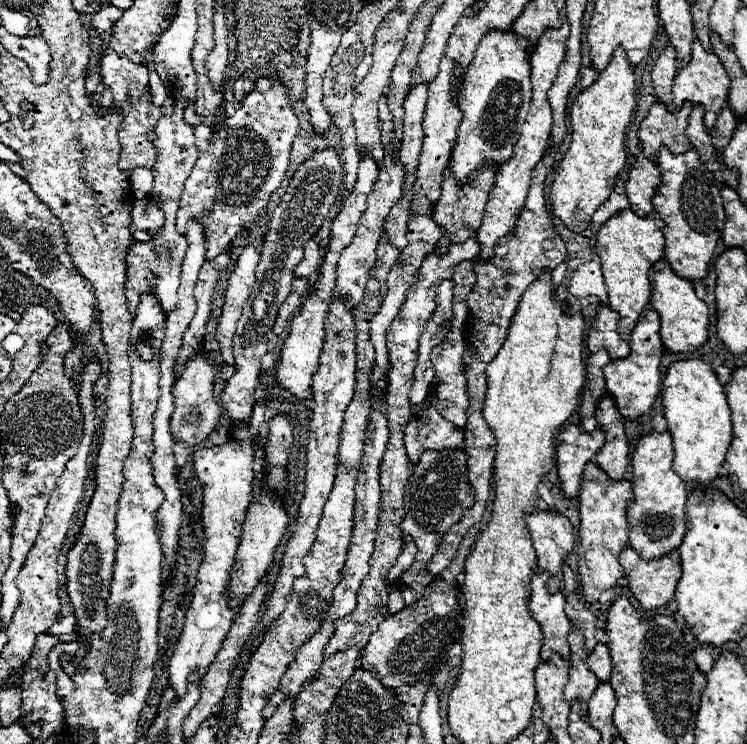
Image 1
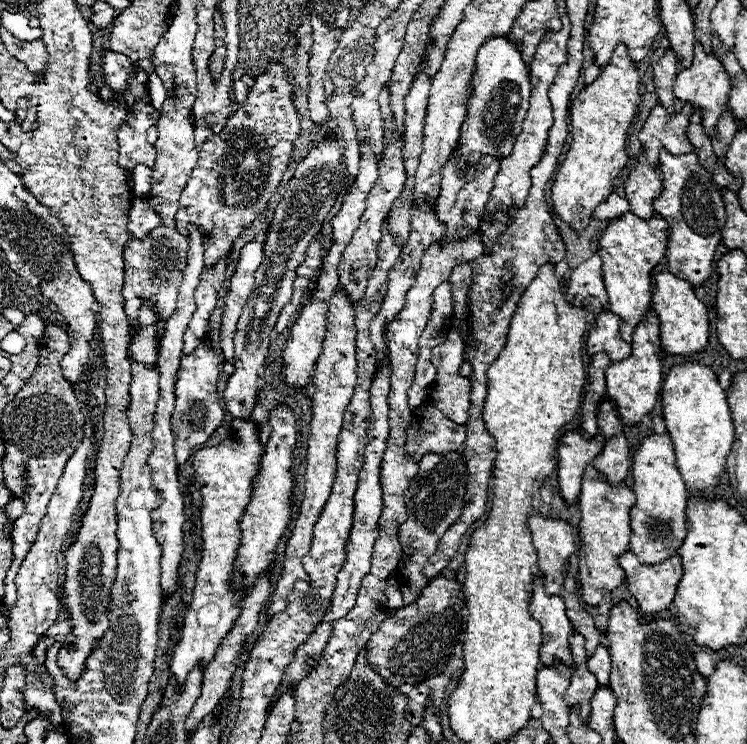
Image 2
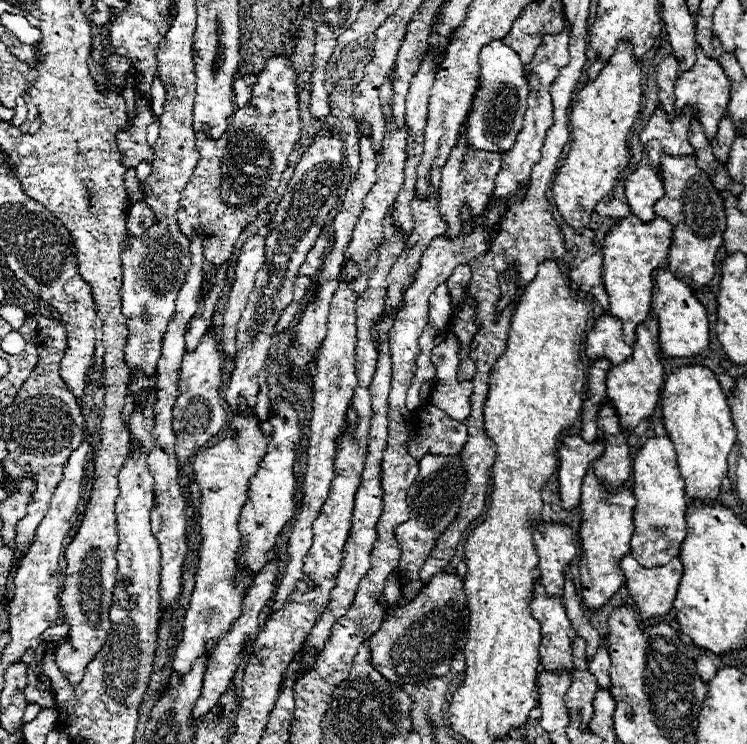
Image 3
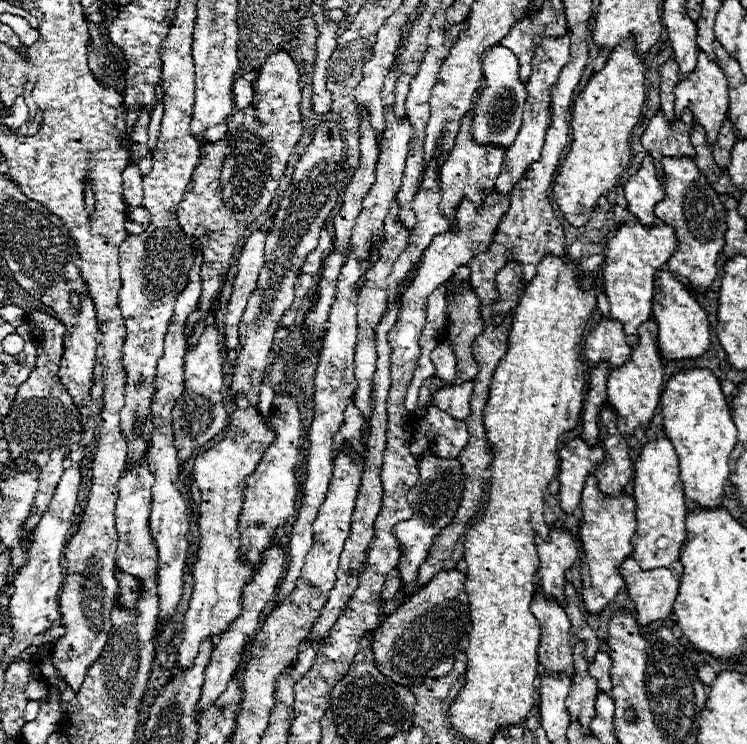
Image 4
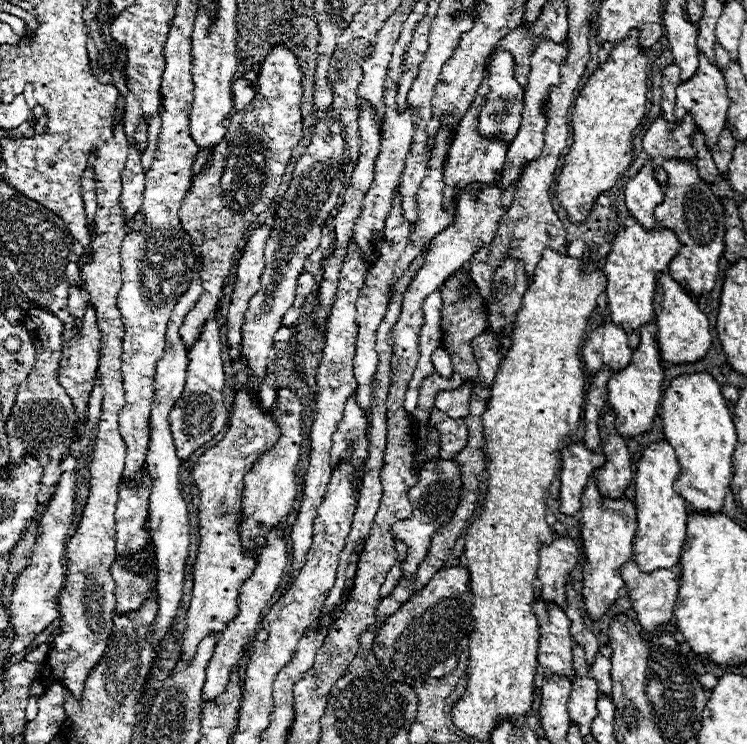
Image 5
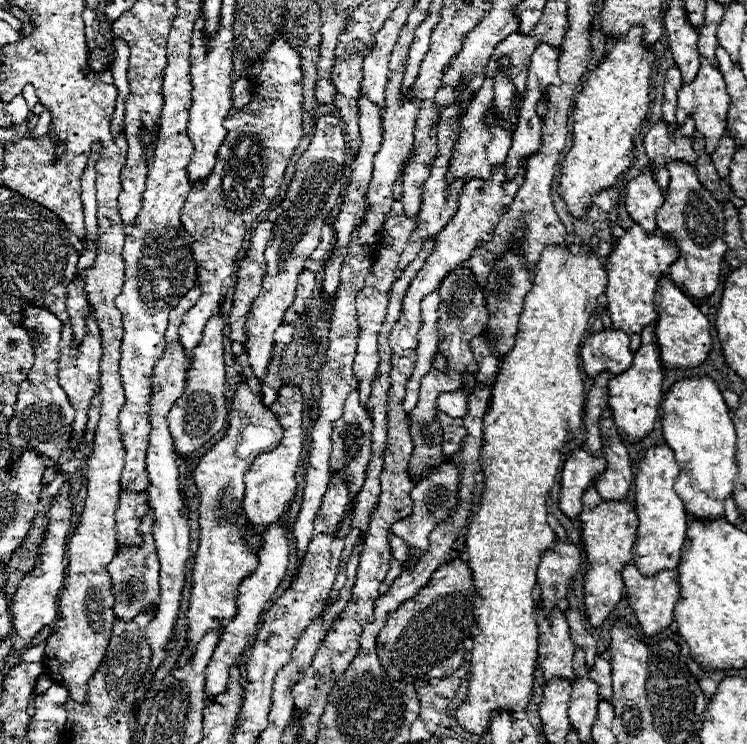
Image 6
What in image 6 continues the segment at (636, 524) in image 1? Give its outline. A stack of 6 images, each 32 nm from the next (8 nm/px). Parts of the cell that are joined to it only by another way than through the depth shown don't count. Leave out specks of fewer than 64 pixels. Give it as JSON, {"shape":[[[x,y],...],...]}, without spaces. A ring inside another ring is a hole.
{"shape":[[[666,444],[646,450],[646,456],[638,462],[638,472],[634,480],[638,538],[632,546],[632,556],[634,566],[642,572],[642,576],[654,576],[654,572],[678,568],[682,544],[688,530],[688,516],[684,512],[682,500],[674,492],[674,480],[678,474],[678,464],[674,460],[672,450]]]}

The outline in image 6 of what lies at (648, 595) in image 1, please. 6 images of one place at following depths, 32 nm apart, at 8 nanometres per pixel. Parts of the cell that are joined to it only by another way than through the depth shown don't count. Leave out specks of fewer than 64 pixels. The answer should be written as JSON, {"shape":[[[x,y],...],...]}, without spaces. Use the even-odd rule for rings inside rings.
{"shape":[[[628,564],[622,570],[622,580],[626,586],[626,594],[628,594],[628,602],[630,608],[636,614],[636,620],[640,622],[640,628],[646,636],[654,638],[660,632],[664,632],[672,622],[674,622],[674,604],[680,598],[680,588],[678,588],[678,568],[676,570],[664,570],[658,572],[656,576],[644,578],[638,568],[634,564]]]}

